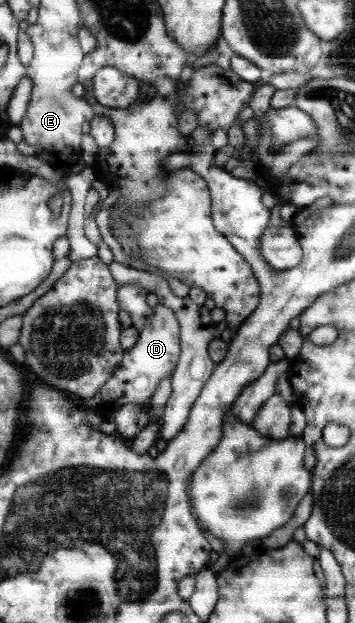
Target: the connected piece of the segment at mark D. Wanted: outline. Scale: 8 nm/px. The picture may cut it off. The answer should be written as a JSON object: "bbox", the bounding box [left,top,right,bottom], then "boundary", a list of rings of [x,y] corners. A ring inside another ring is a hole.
{"bbox":[84,284,182,417],"boundary":[[[137,284],[120,285],[118,301],[130,314],[132,326],[138,331],[139,337],[135,340],[134,346],[125,352],[122,362],[115,368],[103,390],[97,392],[94,398],[85,400],[84,406],[89,410],[112,417],[120,406],[145,404],[154,395],[159,382],[173,375],[182,352],[179,319],[175,316],[174,309],[168,308],[167,305],[150,307],[146,303],[148,294],[145,288]],[[170,372],[172,374],[168,374]]]}

